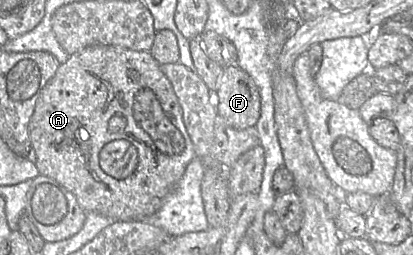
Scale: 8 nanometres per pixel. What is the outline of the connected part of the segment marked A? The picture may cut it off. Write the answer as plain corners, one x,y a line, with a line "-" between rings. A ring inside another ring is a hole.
89,46
69,55
64,62
61,62
36,102
29,123
29,135
32,145
32,160
39,174
55,180
73,193
77,202
86,213
99,213
113,222
145,221
155,214
169,194
177,187
186,167
196,156
193,143
182,119
181,106
170,81
162,72
160,64
149,51
135,51
119,46

